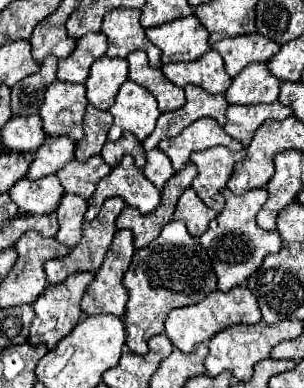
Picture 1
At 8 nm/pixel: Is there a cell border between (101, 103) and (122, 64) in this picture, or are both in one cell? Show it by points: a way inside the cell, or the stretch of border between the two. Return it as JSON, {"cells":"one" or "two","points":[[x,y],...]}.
{"cells":"one","points":[[114,82]]}

